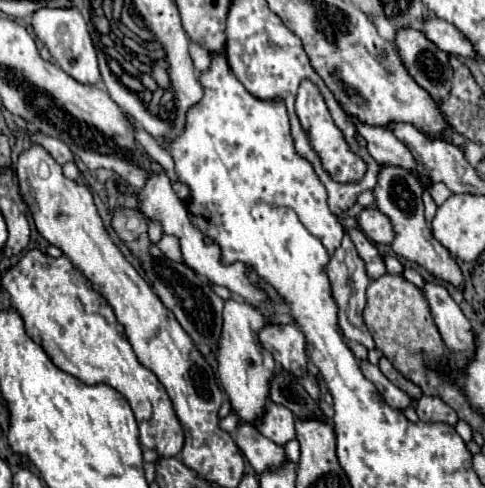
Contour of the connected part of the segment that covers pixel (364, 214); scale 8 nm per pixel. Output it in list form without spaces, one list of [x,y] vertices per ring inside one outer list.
[[[366,207],[358,215],[358,227],[366,233],[374,243],[392,243],[392,225],[386,215],[382,215],[376,207]]]

